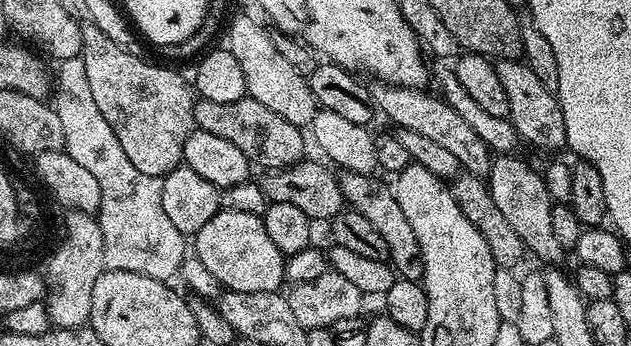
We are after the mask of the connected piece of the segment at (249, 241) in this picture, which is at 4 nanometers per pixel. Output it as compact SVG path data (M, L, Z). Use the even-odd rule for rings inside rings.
M219 210L193 236L192 252L218 284L232 292L276 292L286 280L286 260L268 238L261 216Z

